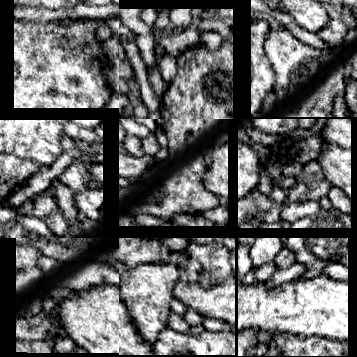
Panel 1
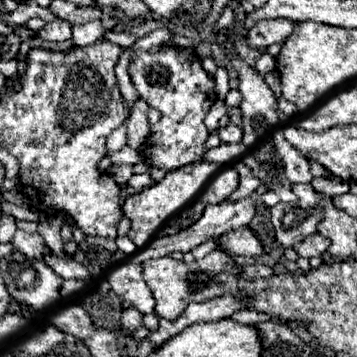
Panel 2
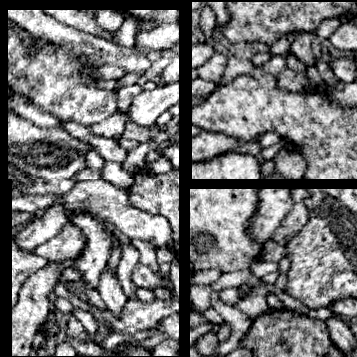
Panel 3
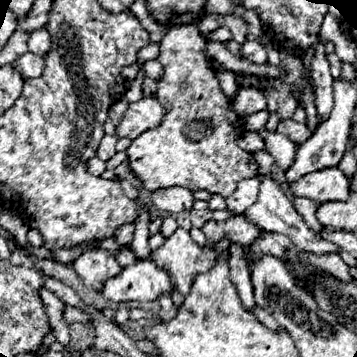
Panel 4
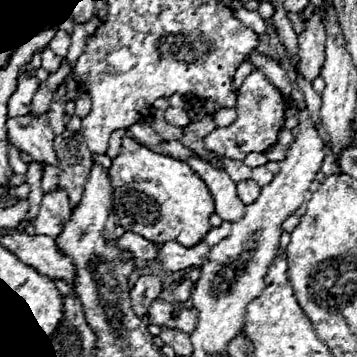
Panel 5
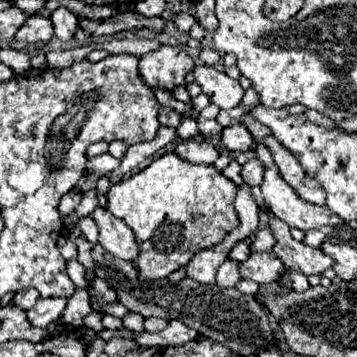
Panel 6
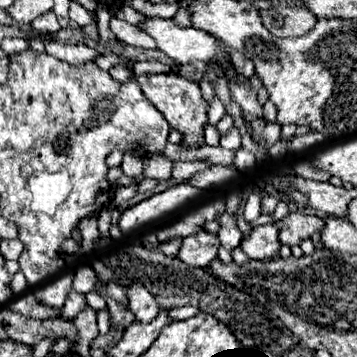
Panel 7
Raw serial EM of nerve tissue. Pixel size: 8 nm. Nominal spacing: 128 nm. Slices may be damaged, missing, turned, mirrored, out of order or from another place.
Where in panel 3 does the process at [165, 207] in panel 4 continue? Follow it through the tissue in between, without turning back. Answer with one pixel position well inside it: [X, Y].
[205, 146]

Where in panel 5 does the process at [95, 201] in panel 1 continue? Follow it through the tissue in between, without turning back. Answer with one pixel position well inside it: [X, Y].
[172, 258]

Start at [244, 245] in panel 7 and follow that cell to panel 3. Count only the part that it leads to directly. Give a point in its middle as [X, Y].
[143, 277]

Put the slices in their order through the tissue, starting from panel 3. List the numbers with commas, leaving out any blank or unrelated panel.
3, 4, 6, 7, 5, 2, 1

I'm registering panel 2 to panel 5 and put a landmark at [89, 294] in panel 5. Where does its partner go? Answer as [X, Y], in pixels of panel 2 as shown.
[227, 301]

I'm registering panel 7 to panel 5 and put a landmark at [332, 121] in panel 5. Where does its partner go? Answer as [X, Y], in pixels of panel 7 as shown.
[216, 24]

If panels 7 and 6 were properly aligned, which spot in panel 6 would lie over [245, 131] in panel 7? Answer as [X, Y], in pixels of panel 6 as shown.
[231, 102]

